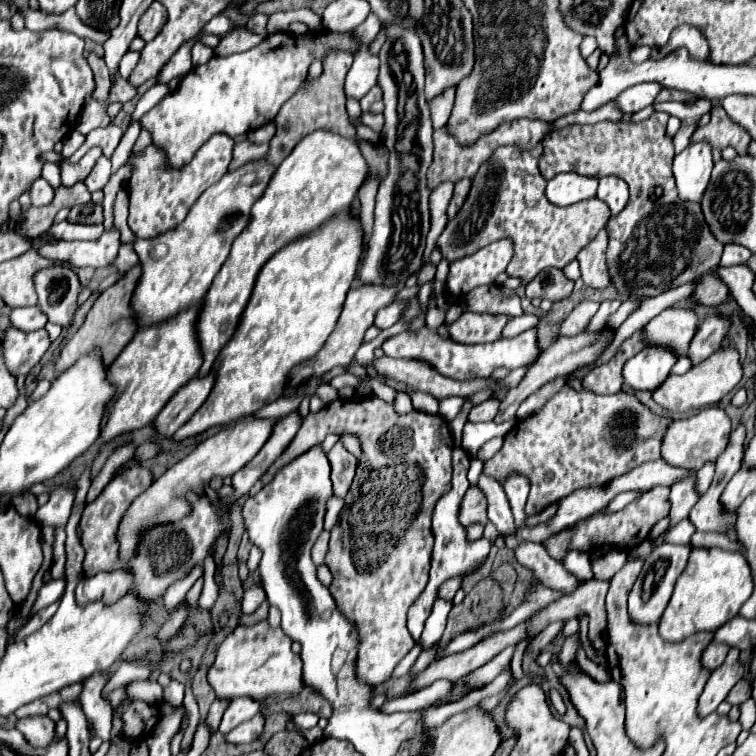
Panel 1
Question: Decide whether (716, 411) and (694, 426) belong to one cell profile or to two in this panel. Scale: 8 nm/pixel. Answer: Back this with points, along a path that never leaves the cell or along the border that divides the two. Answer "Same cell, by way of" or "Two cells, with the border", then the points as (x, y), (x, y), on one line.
Same cell, by way of (705, 422)

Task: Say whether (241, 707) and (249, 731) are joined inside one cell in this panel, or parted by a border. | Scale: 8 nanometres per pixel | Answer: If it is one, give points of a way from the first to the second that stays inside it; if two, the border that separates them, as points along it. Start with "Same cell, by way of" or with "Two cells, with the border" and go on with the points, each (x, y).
Two cells, with the border (225, 735), (228, 735), (232, 730), (235, 730), (240, 724), (243, 724), (244, 722), (247, 722), (248, 720), (255, 718), (260, 713)

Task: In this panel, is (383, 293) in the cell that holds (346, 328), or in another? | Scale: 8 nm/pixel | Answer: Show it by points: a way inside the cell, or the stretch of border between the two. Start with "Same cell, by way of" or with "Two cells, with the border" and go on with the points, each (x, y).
Same cell, by way of (348, 322)

